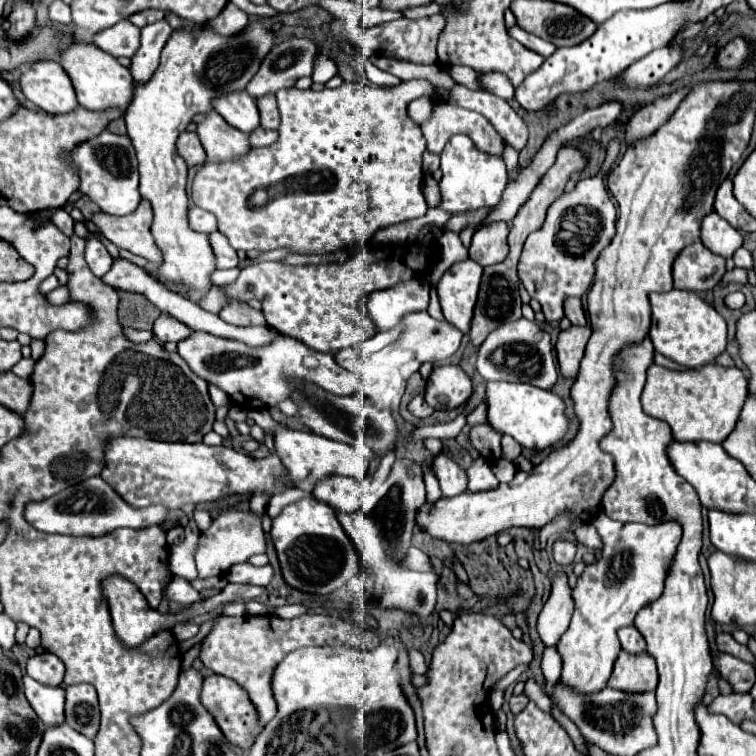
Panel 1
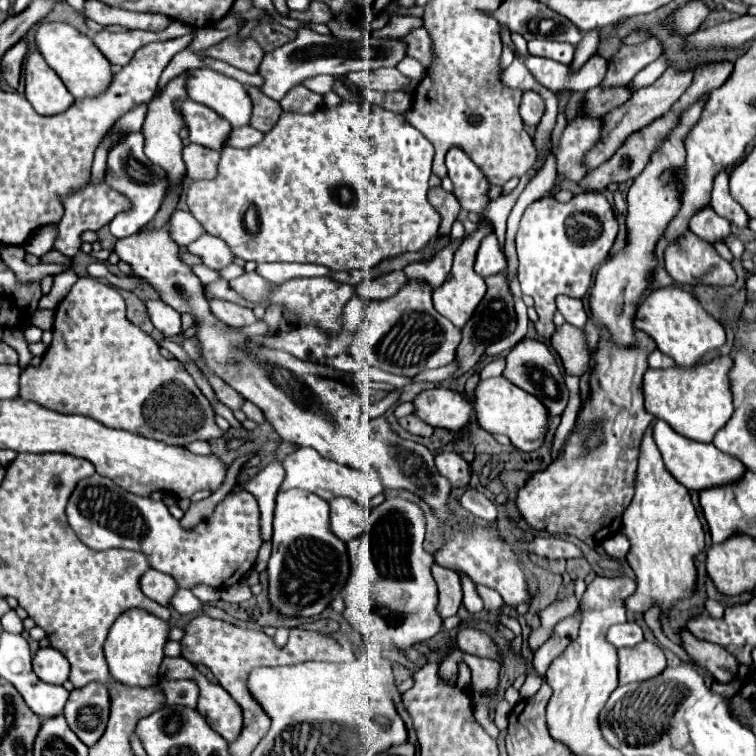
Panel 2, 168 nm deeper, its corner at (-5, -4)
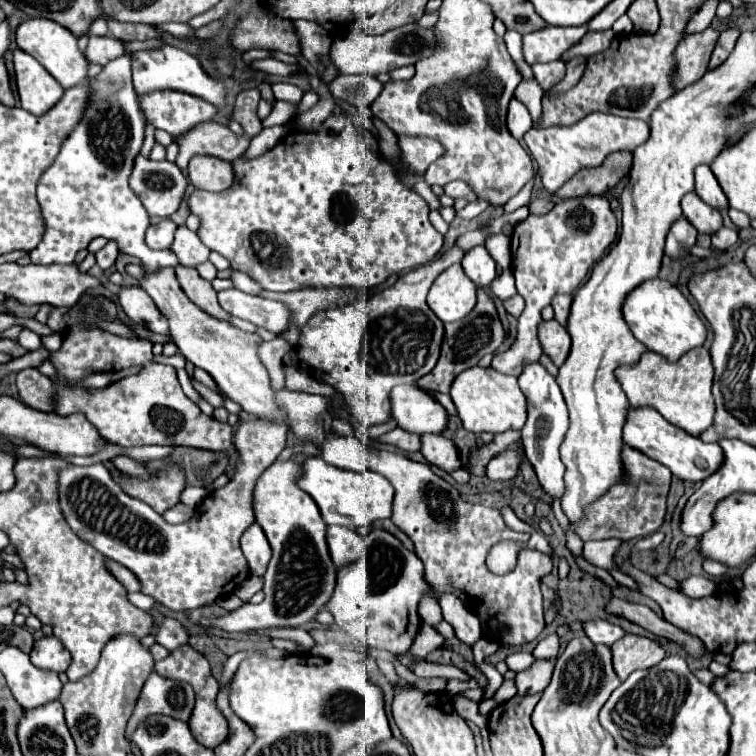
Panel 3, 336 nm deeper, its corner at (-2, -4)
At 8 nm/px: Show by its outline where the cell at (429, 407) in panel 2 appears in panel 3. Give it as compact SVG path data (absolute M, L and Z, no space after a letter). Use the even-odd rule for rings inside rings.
M397 385L391 391L391 415L401 429L419 435L441 435L449 425L445 407L415 385Z

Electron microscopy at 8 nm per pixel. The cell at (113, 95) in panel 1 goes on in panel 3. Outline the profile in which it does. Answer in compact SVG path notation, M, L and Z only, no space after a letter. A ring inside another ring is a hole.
M37 17L37 19L23 21L19 25L17 33L19 33L17 35L19 47L25 53L33 55L59 81L59 85L63 85L63 89L75 87L75 85L79 85L79 83L83 83L83 81L89 79L89 75L87 75L87 71L89 71L89 59L83 55L83 51L77 45L75 35L69 29L61 27L59 23L55 23L51 19L39 19Z

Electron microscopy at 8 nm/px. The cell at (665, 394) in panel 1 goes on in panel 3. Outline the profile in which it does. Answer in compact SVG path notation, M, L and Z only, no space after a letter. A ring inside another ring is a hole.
M697 347L697 351L689 351L689 355L683 355L677 363L669 363L663 355L655 355L653 351L647 351L637 365L633 367L619 367L617 369L619 383L633 407L653 407L657 409L671 425L677 425L679 429L687 431L693 437L699 437L705 429L713 425L715 417L715 401L711 393L713 385L713 365L711 365L711 355L707 347Z

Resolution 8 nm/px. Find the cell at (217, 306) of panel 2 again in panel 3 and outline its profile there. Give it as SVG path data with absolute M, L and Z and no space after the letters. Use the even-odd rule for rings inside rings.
M175 267L179 283L183 287L183 291L189 295L189 299L193 299L193 303L197 303L205 313L217 317L217 319L231 319L231 315L217 303L217 291L211 287L211 283L207 279L203 279L197 269L193 267Z

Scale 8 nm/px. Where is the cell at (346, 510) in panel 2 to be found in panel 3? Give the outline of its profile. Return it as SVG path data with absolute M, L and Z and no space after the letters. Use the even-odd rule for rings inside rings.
M327 525L327 545L337 567L351 563L365 551L365 539L355 529L341 525Z

